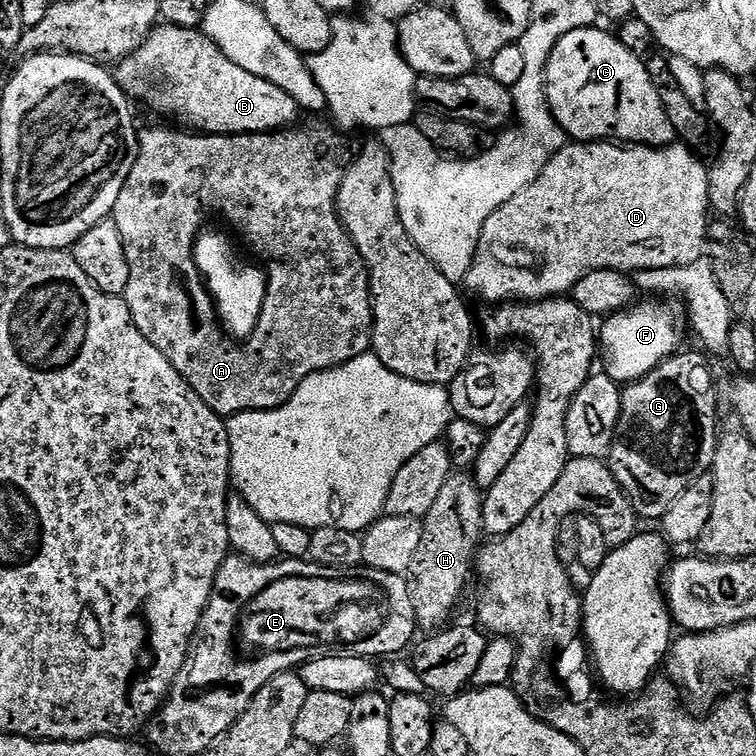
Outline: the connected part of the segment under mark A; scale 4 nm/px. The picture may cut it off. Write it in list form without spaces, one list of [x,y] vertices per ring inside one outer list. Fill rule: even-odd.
[[[305,122],[297,123],[291,128],[281,128],[279,132],[248,132],[244,136],[213,136],[211,134],[192,134],[196,136],[187,136],[184,132],[170,132],[166,128],[148,128],[139,133],[138,147],[136,150],[136,159],[132,162],[132,173],[128,175],[128,181],[126,186],[122,190],[122,194],[118,196],[118,202],[114,206],[114,210],[111,214],[111,219],[115,220],[118,226],[118,234],[122,234],[122,246],[126,250],[126,262],[130,266],[130,282],[126,282],[126,290],[124,291],[123,298],[128,304],[130,314],[134,318],[134,322],[138,326],[138,330],[142,330],[142,334],[147,340],[154,346],[158,346],[158,350],[162,350],[162,354],[166,354],[166,358],[170,360],[182,374],[182,378],[191,386],[192,389],[198,394],[198,398],[202,398],[202,402],[206,402],[206,406],[210,406],[210,410],[214,410],[225,418],[231,418],[239,414],[239,412],[269,412],[275,408],[280,408],[289,398],[292,397],[298,390],[298,386],[302,386],[302,382],[306,382],[306,378],[310,378],[310,374],[315,372],[325,372],[331,368],[337,368],[342,366],[346,362],[350,362],[354,358],[359,356],[369,355],[372,346],[372,323],[374,321],[372,316],[372,285],[370,283],[370,273],[368,267],[364,265],[364,260],[360,256],[360,251],[356,249],[356,244],[350,237],[348,232],[344,228],[343,221],[340,220],[340,213],[336,208],[336,200],[338,198],[338,192],[340,190],[340,183],[344,177],[344,169],[346,167],[345,161],[340,161],[343,158],[344,152],[340,149],[340,140],[336,137],[338,135],[337,129],[333,127],[331,123],[328,124],[304,124]],[[208,215],[221,216],[230,227],[236,232],[241,232],[244,235],[244,240],[261,256],[263,267],[266,269],[266,275],[268,278],[268,293],[264,299],[264,305],[262,306],[262,314],[258,318],[256,329],[241,342],[239,339],[233,338],[222,327],[221,321],[218,319],[218,313],[216,311],[216,305],[200,275],[200,271],[196,269],[196,241],[201,235],[204,223],[208,220]]]

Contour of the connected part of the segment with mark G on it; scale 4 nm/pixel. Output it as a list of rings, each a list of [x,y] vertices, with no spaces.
[[[703,351],[684,352],[659,364],[650,374],[634,380],[623,389],[621,424],[618,439],[610,453],[610,467],[634,507],[637,517],[659,521],[686,494],[694,482],[705,479],[712,471],[716,446],[722,428],[716,425],[716,380],[712,377],[709,357]]]

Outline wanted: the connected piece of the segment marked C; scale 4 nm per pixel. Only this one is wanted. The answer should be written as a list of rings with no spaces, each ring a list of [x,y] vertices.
[[[600,26],[591,28],[579,28],[578,30],[570,30],[570,34],[566,34],[560,39],[550,54],[550,62],[546,66],[546,94],[548,95],[548,105],[554,118],[558,122],[558,126],[564,131],[565,137],[571,138],[576,142],[623,142],[625,145],[647,144],[649,146],[663,146],[671,144],[677,139],[674,126],[670,126],[670,118],[666,118],[666,110],[662,110],[662,98],[658,98],[658,90],[654,86],[654,82],[648,73],[647,63],[641,57],[636,56],[630,50],[626,50],[626,46],[622,46],[619,35],[603,32]]]

